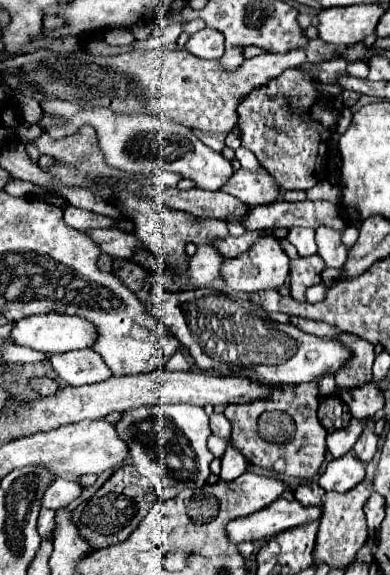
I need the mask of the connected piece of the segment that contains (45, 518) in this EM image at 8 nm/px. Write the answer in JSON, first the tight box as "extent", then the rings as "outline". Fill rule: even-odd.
{"extent":[37,508,57,540],"outline":[[[43,508],[43,510],[39,512],[39,524],[37,524],[39,534],[43,534],[43,538],[49,538],[49,540],[51,540],[55,526],[57,526],[57,524],[55,524],[55,512]]]}

